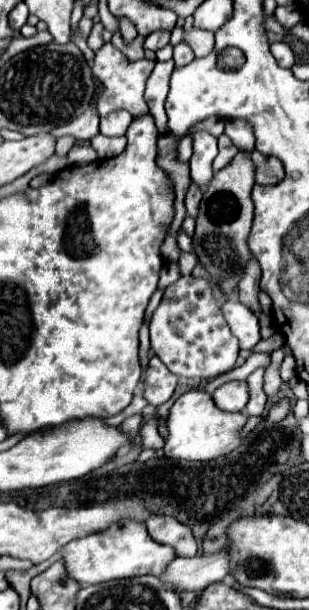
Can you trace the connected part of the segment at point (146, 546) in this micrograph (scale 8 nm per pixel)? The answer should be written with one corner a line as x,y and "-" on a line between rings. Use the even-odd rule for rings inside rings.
120,521
118,525
112,525
106,533
94,533
90,537
70,541
70,545
64,545
62,549
66,573
80,585
94,585
102,581
138,575
160,575
174,557
176,557
174,549
158,545
148,537
144,525
130,521

